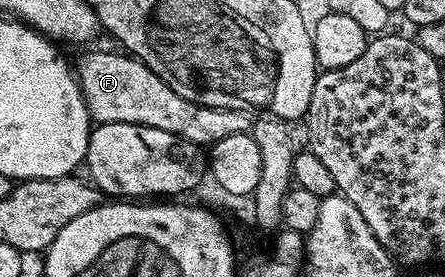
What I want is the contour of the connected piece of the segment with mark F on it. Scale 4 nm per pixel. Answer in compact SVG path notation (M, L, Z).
M92 50L75 63L76 77L80 80L80 91L88 109L88 117L93 123L99 124L142 124L162 128L162 132L174 132L174 136L190 140L201 148L211 148L218 140L226 140L226 136L247 134L253 125L253 115L243 110L230 108L214 108L213 106L200 106L197 102L186 100L162 80L146 63L139 58L129 56L127 53L111 54L108 50Z

